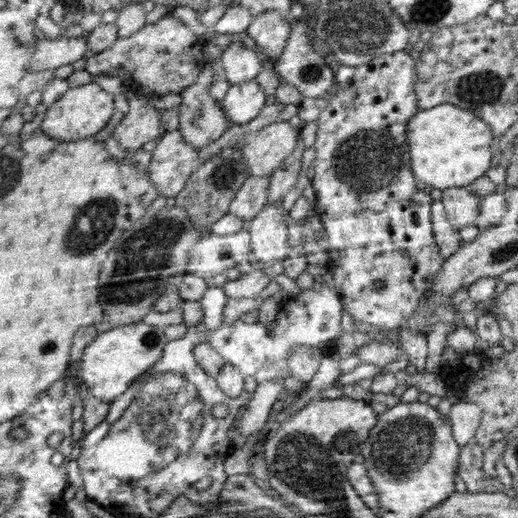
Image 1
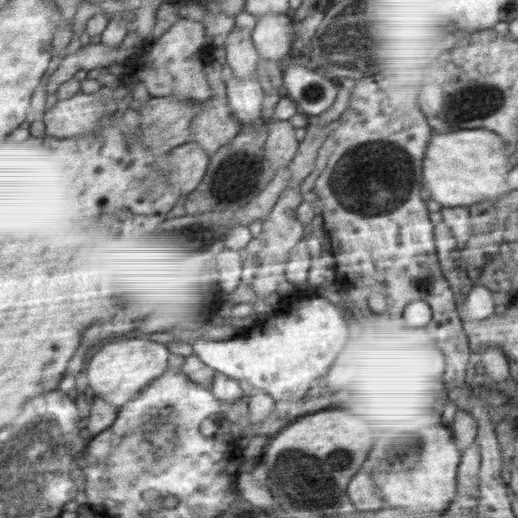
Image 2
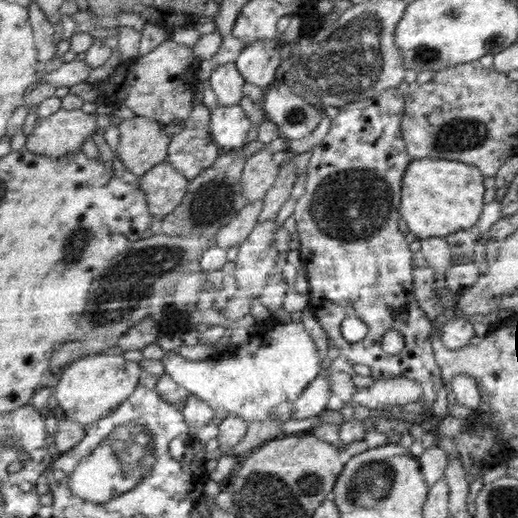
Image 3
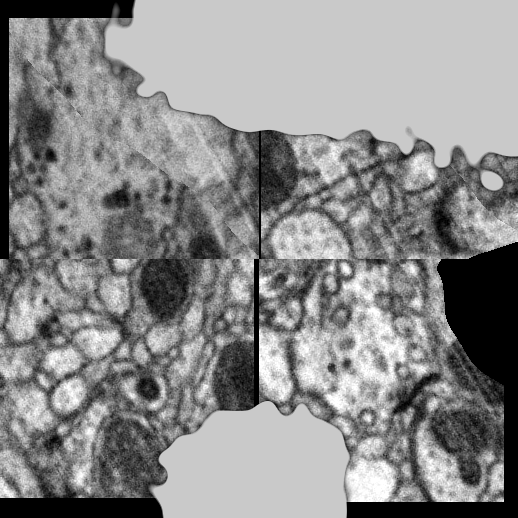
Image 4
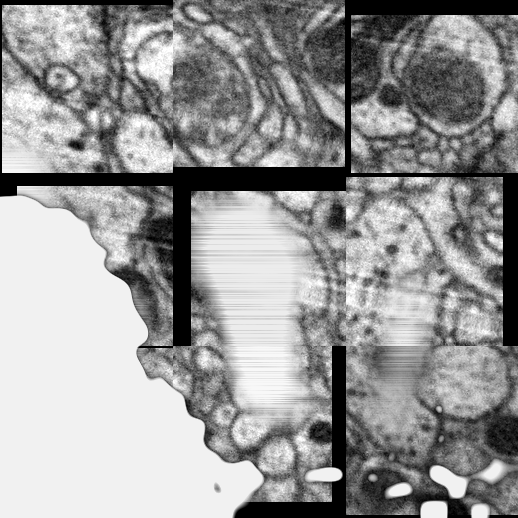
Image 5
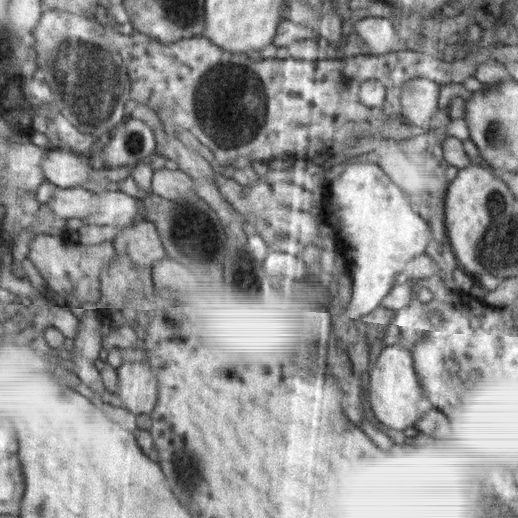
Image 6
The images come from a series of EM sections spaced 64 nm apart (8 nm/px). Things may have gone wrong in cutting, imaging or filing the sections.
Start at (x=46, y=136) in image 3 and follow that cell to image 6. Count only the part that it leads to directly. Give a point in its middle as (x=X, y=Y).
(x=137, y=389)

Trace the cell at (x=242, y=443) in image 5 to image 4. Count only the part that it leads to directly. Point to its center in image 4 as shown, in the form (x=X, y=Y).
(x=59, y=364)

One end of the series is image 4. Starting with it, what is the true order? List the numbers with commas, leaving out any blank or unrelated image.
4, 6, 2, 3, 1, 5

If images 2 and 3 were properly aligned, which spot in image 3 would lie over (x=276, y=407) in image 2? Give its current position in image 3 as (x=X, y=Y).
(x=246, y=430)

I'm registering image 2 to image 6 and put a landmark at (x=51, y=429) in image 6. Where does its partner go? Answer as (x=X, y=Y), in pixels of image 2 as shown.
(x=8, y=41)

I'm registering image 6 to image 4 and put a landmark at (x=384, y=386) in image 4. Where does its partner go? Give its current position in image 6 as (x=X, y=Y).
(x=453, y=317)

